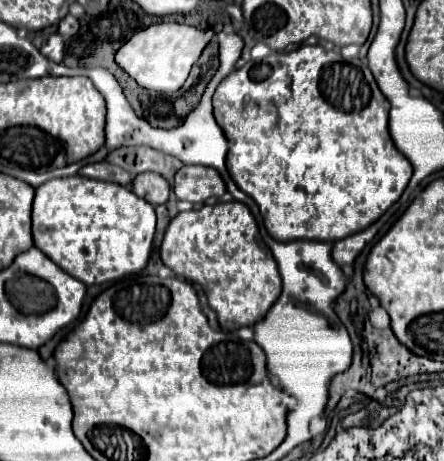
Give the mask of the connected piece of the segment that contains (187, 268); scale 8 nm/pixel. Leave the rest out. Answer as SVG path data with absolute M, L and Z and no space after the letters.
M231 201L203 205L171 219L163 243L161 259L179 277L199 283L217 313L223 329L255 325L281 295L281 275L273 255L261 239L255 217L249 207Z

